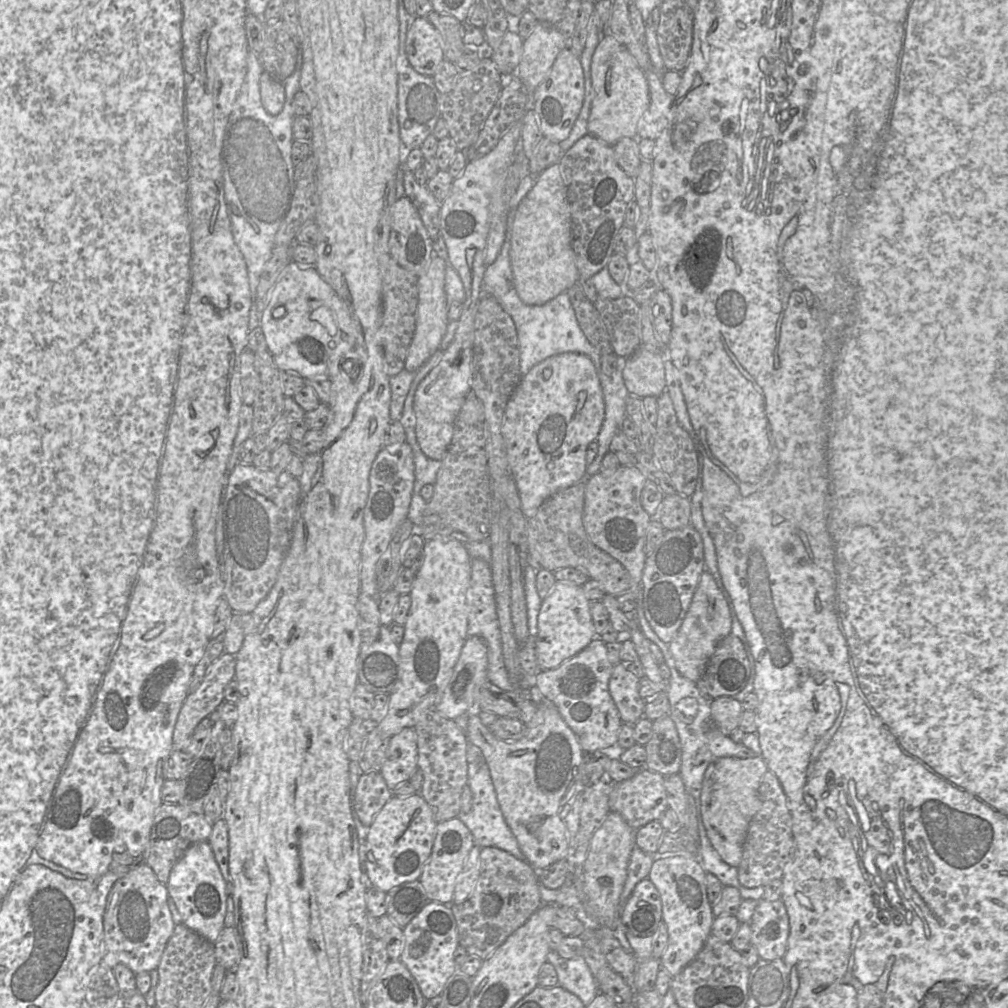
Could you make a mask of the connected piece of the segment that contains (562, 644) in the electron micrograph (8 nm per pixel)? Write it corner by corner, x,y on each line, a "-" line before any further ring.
556,581
542,599
535,636
535,651
540,670
559,667
594,639
589,603
579,586
561,581

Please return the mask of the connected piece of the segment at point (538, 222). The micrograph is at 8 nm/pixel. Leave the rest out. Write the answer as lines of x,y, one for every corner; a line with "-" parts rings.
559,164
535,176
534,184
508,218
508,256
515,289
527,305
542,305
566,293
580,277
571,247
570,206

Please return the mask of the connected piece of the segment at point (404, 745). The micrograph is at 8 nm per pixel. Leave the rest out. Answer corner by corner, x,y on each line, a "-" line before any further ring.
404,728
389,739
388,758
380,774
387,787
393,790
398,784
409,782
418,770
417,733
415,728

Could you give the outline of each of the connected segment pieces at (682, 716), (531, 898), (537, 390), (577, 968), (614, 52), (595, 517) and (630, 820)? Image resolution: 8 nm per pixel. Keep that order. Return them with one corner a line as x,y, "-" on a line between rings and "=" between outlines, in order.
669,668
669,670
670,678
666,689
670,703
668,716
675,723
682,748
679,776
687,792
696,801
699,801
704,775
710,764
723,757
750,758
755,754
744,745
735,743
729,736
717,729
711,721
710,702
694,682
683,677
676,668
=
482,847
480,849
480,874
471,896
462,903
452,903
451,910
457,922
459,945
470,955
481,960
487,959
505,940
518,928
524,925
530,916
542,904
536,870
524,859
517,859
510,853
496,847
=
571,352
550,356
522,375
505,408
501,432
510,472
527,519
535,516
541,504
553,493
578,483
584,476
587,449
596,440
604,416
605,403
599,375
588,356
=
555,951
547,955
558,975
558,986
575,994
585,1006
600,993
598,982
582,956
564,959
=
612,34
600,38
591,58
590,75
595,94
588,118
589,134
608,145
625,137
638,138
638,122
650,103
648,81
632,54
=
620,465
612,472
598,472
585,484
583,525
591,542
626,568
635,585
641,585
646,561
645,534
651,516
642,508
641,493
647,478
637,466
=
649,769
636,770
634,775
613,783
609,809
618,813
635,831
659,820
668,809
664,776

